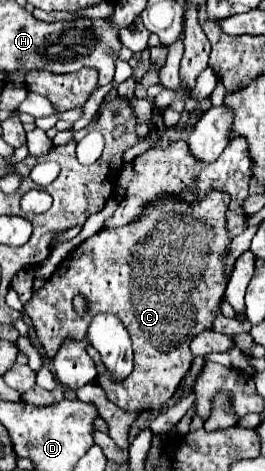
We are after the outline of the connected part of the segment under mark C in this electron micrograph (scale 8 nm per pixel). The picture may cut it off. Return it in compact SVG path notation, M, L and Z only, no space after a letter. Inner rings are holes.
M209 194L209 198L197 202L193 210L181 210L181 206L173 206L173 202L161 202L161 206L153 206L153 210L141 218L141 222L135 222L133 226L121 226L117 230L101 230L69 252L51 278L39 290L33 290L33 298L25 304L25 314L31 318L45 358L53 360L61 348L61 342L67 338L83 340L95 314L109 312L119 316L133 340L135 368L125 382L115 384L111 382L99 353L93 347L87 347L87 353L96 365L97 384L105 390L107 400L125 412L161 408L173 396L175 388L191 366L193 354L189 350L189 342L193 334L209 330L213 318L219 314L219 300L223 298L227 286L221 260L227 254L231 242L229 232L225 232L225 202L229 202L225 194ZM75 296L83 296L87 300L85 316L79 316L73 310Z

